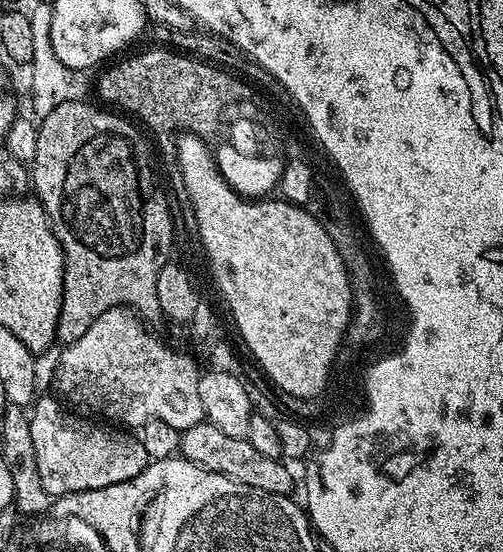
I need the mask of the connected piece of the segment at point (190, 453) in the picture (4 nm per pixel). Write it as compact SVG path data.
M206 420L193 424L188 430L180 433L179 454L209 472L229 476L229 480L249 484L249 488L261 488L261 492L290 495L295 486L295 478L286 466L286 461L257 452L257 448L253 448L253 444L249 444L245 438L225 436L221 428Z

